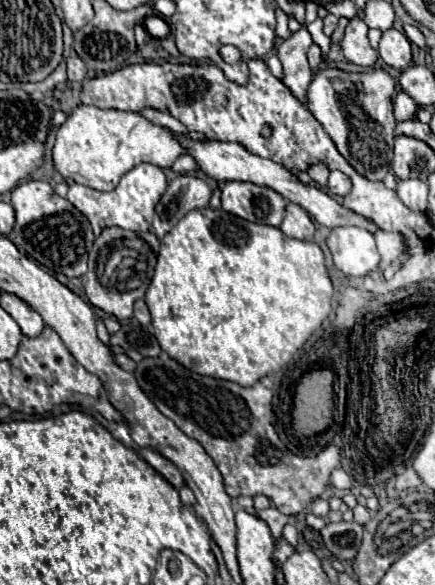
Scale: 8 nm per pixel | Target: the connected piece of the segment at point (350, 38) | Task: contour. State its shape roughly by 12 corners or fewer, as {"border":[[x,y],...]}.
{"border":[[350,19],[340,43],[346,59],[364,69],[378,53],[370,47],[368,25]]}

